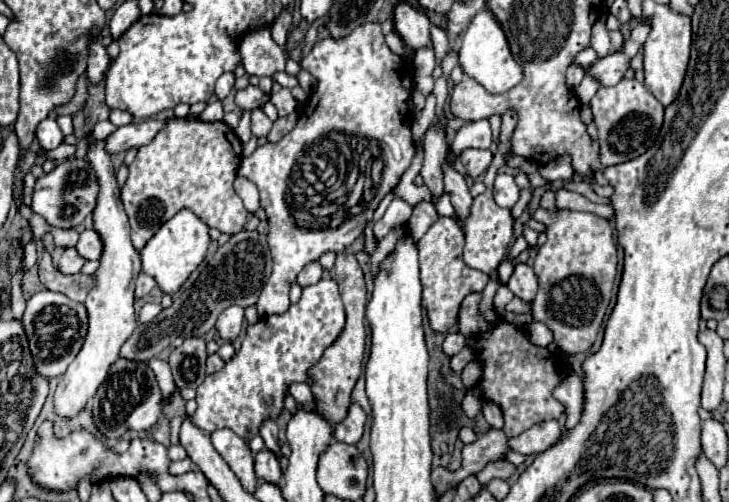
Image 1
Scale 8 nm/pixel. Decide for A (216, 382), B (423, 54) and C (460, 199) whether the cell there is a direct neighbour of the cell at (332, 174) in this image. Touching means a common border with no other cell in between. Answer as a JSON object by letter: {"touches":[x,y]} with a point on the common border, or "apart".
{"A":{"touches":[276,314]},"B":{"touches":[412,79]},"C":"apart"}

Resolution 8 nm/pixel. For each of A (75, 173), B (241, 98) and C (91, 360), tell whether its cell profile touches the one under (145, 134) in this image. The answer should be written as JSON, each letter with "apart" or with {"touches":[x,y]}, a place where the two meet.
{"A":"apart","B":"apart","C":{"touches":[106,149]}}

